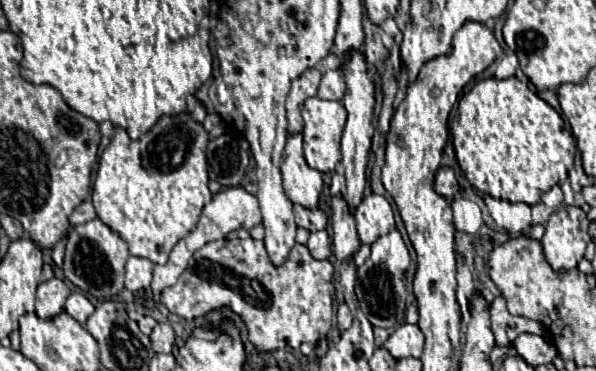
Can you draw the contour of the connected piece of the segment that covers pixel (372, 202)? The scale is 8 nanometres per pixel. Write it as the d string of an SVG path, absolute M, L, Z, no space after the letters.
M376 193L362 199L354 217L360 241L366 245L372 245L374 239L378 239L378 235L386 235L386 231L394 229L392 207L386 201L386 197Z

